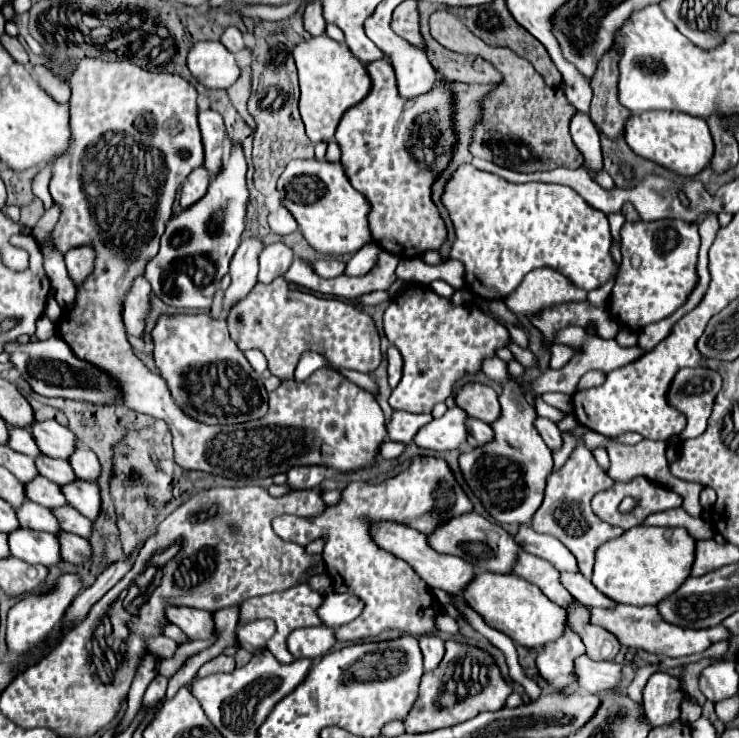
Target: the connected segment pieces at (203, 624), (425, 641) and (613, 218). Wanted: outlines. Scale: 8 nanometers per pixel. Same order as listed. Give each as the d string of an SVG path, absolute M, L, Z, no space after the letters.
M170 605L170 609L166 609L166 619L194 639L208 639L214 633L214 619L208 611L202 609Z
M426 635L426 637L420 637L418 641L420 641L422 655L424 655L424 669L430 671L438 667L438 663L444 657L444 639L438 635Z
M610 213L610 215L606 215L608 217L608 223L610 223L610 233L612 233L612 237L616 239L616 241L620 241L620 227L624 225L624 215L622 213Z

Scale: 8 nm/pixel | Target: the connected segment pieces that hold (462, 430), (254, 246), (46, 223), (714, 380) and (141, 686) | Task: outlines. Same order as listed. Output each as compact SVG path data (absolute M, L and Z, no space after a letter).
M460 407L448 409L440 419L432 419L428 425L424 425L416 437L414 443L422 449L430 451L450 451L460 449L466 443L466 413Z
M246 237L246 239L242 239L238 251L234 253L234 257L230 261L230 277L232 277L232 283L226 289L224 309L222 309L224 319L226 319L226 313L230 311L230 305L236 305L256 285L258 255L260 255L262 249L264 247L262 247L262 241L260 239Z
M54 205L50 211L44 213L44 217L42 217L42 219L36 223L36 227L32 229L32 237L38 239L40 247L42 247L42 241L46 239L46 235L52 233L52 229L54 229L54 225L56 225L56 221L58 221L58 213L60 213L60 209L58 209L58 205Z
M696 367L696 369L680 369L676 375L674 375L674 383L670 383L670 389L666 393L666 399L668 403L680 411L684 417L686 417L686 427L680 431L678 437L670 437L668 443L670 445L676 445L676 441L684 441L684 439L694 439L694 437L700 437L706 429L706 421L712 413L712 405L714 405L714 397L718 395L720 387L722 387L722 379L716 371L712 369L706 369L706 367Z
M146 653L138 665L138 671L136 671L136 677L130 685L130 691L128 691L128 709L126 711L132 711L136 713L140 709L140 703L142 703L142 695L146 691L146 687L150 685L150 681L156 677L158 673L158 657Z

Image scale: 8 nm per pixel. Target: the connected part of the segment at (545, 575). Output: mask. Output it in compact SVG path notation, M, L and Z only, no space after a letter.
M518 553L518 565L514 565L514 573L536 585L548 599L556 601L556 605L562 605L562 609L568 609L568 605L576 603L572 601L572 595L558 583L558 571L544 559L538 559L536 555Z

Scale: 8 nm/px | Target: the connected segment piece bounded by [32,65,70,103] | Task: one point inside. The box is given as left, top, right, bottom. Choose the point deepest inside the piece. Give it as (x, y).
(59, 90)

